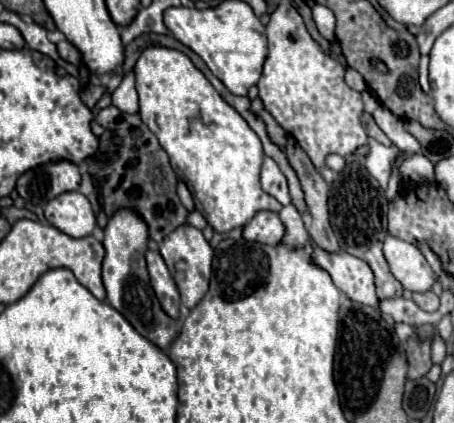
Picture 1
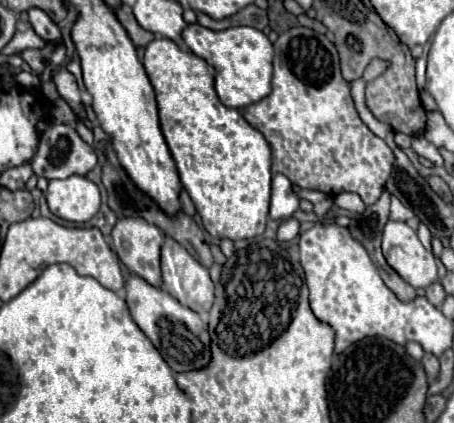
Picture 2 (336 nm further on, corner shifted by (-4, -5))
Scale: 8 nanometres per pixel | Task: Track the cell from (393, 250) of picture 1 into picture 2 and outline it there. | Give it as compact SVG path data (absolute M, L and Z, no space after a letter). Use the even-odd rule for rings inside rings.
M390 220L382 234L386 262L414 288L426 288L438 280L436 262L406 222Z

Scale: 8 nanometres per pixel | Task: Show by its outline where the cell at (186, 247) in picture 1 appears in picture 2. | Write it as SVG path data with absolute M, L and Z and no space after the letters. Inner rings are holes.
M166 238L162 244L162 290L174 296L182 306L204 316L214 302L214 282L206 266L192 258L192 254L172 238Z

